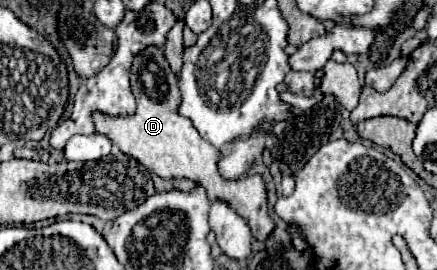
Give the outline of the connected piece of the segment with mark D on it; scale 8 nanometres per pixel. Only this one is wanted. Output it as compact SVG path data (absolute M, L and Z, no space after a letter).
M156 45L146 47L136 55L132 63L132 93L136 97L136 111L132 115L112 115L108 117L102 111L92 113L94 129L106 135L114 145L120 147L122 153L132 155L138 163L142 163L148 171L170 179L170 177L188 177L194 183L202 183L208 191L210 201L226 201L238 215L246 217L252 235L258 241L264 241L272 229L274 221L268 215L266 205L266 187L260 175L246 175L238 181L226 181L216 167L220 151L212 147L208 141L200 137L190 119L180 117L176 113L176 105L180 105L180 91L176 85L176 75L172 73L164 51Z

